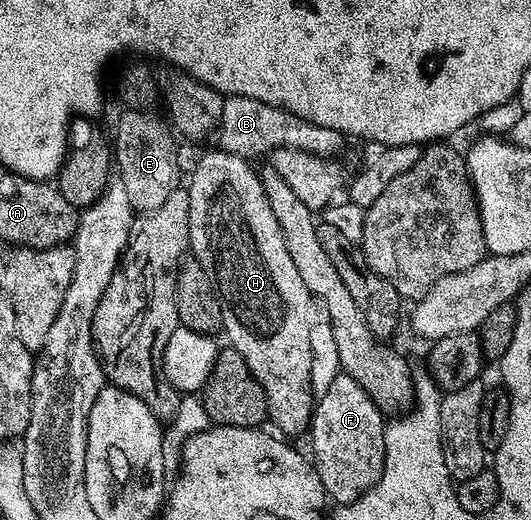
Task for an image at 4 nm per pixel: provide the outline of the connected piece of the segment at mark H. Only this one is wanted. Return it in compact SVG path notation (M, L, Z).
M213 148L193 168L192 183L187 183L186 189L190 196L190 254L206 268L206 276L210 276L220 298L223 333L228 333L231 349L240 353L258 384L262 384L268 401L268 418L281 430L277 431L284 436L300 434L303 430L305 433L312 425L314 409L310 384L310 312L314 299L306 284L302 284L294 260L290 260L286 240L282 240L282 228L270 209L257 167L247 158Z

